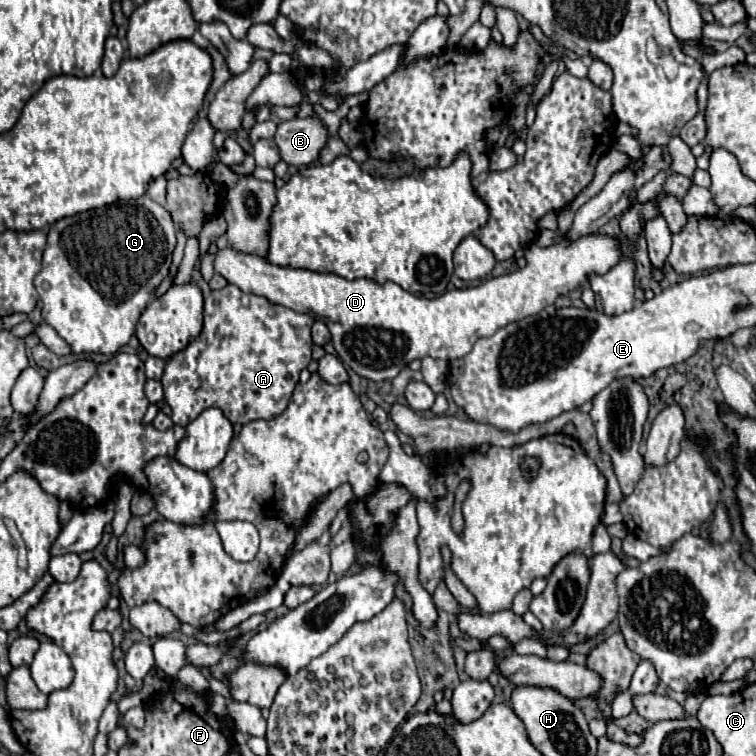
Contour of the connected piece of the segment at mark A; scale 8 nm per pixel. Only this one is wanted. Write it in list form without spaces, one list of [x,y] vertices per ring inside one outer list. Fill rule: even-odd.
[[[228,284],[222,290],[212,290],[204,300],[204,328],[200,336],[184,350],[170,356],[162,376],[164,398],[172,408],[172,422],[186,428],[210,406],[222,408],[232,424],[248,424],[252,420],[272,420],[280,416],[288,408],[300,372],[312,360],[314,342],[310,330],[314,322],[316,320],[310,314],[294,312],[256,294],[244,294],[234,284]]]

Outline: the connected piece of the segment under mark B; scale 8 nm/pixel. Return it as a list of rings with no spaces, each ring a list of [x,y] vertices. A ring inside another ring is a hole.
[[[294,118],[280,122],[276,130],[276,144],[280,156],[286,164],[292,166],[310,166],[318,160],[322,148],[326,146],[330,132],[320,118]]]

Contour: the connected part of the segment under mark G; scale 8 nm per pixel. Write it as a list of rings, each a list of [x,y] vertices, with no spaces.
[[[146,194],[136,200],[118,200],[104,208],[58,220],[48,228],[42,270],[34,278],[34,286],[42,300],[44,322],[68,342],[74,354],[116,354],[128,344],[140,314],[152,300],[160,282],[168,276],[174,248],[176,224],[170,212]]]

